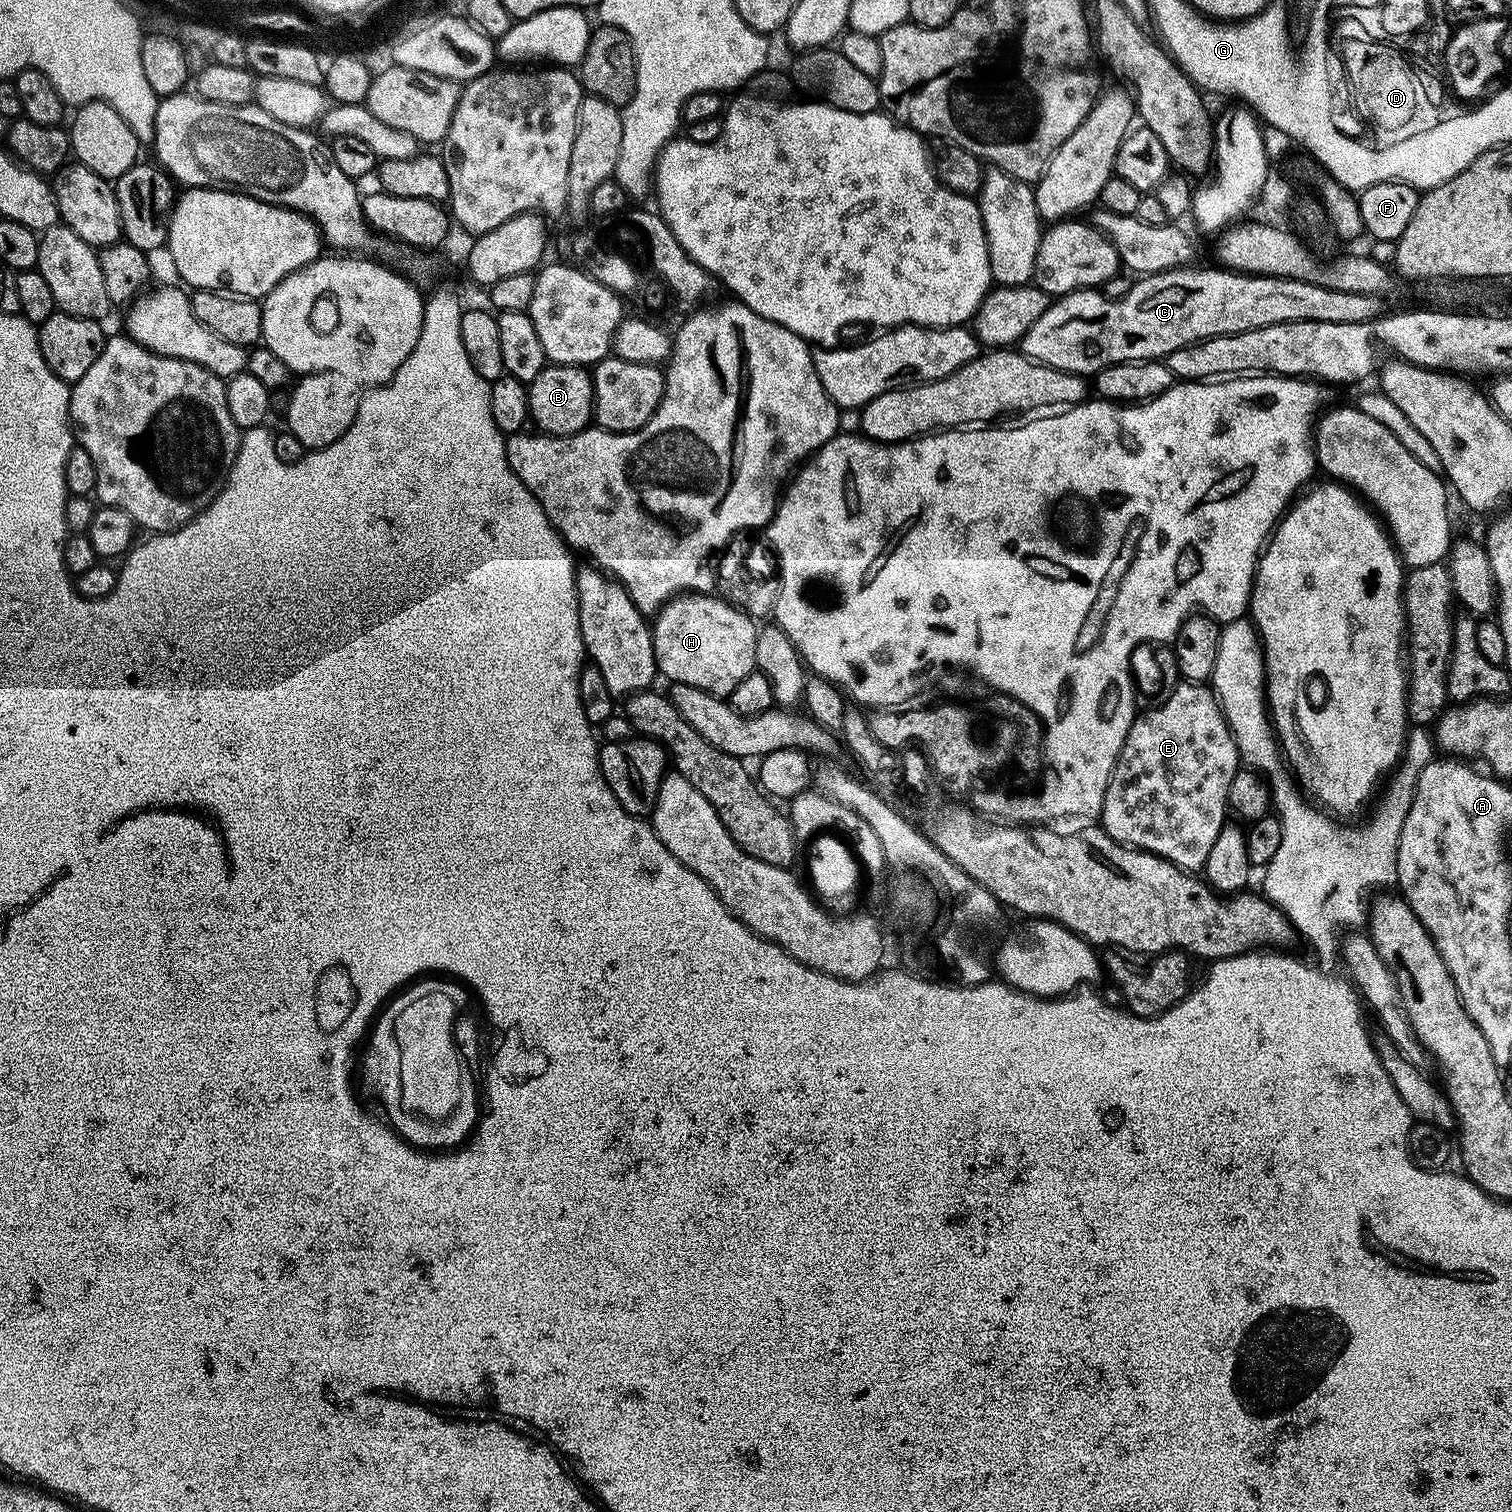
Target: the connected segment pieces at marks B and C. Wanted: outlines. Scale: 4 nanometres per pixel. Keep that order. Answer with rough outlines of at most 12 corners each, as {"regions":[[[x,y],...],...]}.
{"regions":[[[545,368],[528,388],[531,423],[567,438],[589,431],[591,375]],[[1216,268],[1061,296],[1029,360],[1095,377],[1304,316],[1302,281]]]}

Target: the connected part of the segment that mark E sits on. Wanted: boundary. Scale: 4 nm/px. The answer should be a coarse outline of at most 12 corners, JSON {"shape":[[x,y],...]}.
{"shape":[[1211,687],[1137,715],[1111,840],[1207,869],[1240,751]]}

